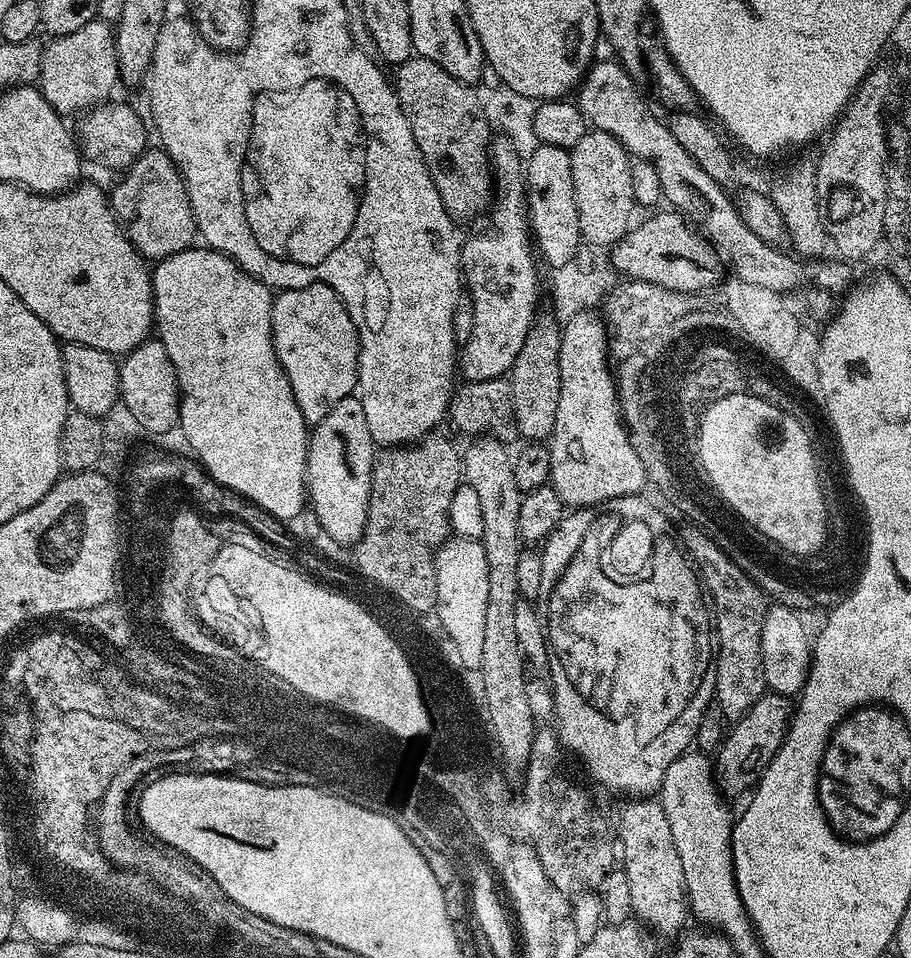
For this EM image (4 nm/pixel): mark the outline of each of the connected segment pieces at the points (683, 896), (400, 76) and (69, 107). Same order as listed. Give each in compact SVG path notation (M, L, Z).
M636 798L621 810L618 848L624 851L622 867L630 884L635 919L653 933L675 937L690 920L688 891L686 874L682 874L682 858L678 858L678 846L674 846L674 834L659 799Z
M413 55L395 69L394 87L418 150L438 186L446 210L463 222L487 209L494 199L490 167L490 125L479 105L475 87L456 80L442 66Z
M99 18L86 22L74 34L57 36L52 45L44 48L42 70L38 87L41 94L61 114L83 114L98 104L105 103L120 80L120 67L116 53L116 34L109 21Z

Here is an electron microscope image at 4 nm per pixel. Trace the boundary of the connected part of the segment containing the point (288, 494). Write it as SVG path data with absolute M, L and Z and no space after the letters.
M193 246L173 256L167 256L151 269L152 273L152 314L154 332L166 346L166 354L170 354L170 362L174 362L174 370L180 387L180 422L179 431L184 431L184 440L192 447L191 455L202 465L217 483L224 485L231 492L236 492L258 506L265 508L283 522L291 522L300 511L306 508L306 462L308 461L308 437L310 425L302 418L302 410L298 410L298 402L294 398L294 390L282 370L276 357L272 341L272 302L273 289L263 284L258 278L246 274L228 256L215 252L207 246Z

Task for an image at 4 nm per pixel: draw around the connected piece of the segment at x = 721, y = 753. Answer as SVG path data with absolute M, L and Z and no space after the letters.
M768 690L758 698L758 702L754 702L754 706L750 706L750 710L746 710L746 714L742 714L731 725L728 737L721 742L720 749L714 755L714 775L725 797L740 796L744 791L747 793L755 789L760 775L782 746L793 711L789 697Z

